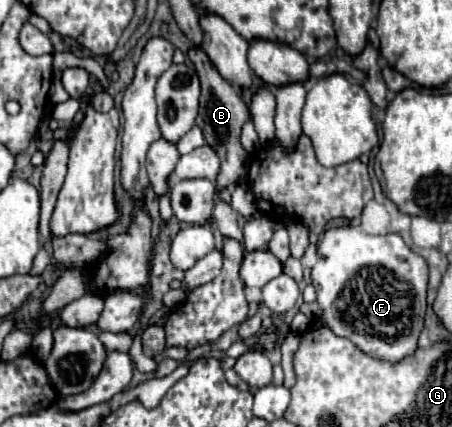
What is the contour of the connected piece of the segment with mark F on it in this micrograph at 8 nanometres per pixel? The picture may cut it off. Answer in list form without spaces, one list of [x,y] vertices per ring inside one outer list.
[[[360,226],[330,228],[318,244],[312,284],[326,326],[382,362],[402,362],[416,352],[426,316],[428,264],[398,234],[370,236]]]

